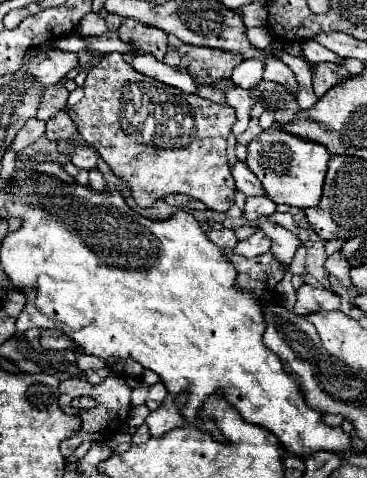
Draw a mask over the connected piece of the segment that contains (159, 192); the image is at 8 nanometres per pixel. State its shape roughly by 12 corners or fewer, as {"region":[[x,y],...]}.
{"region":[[119,52],[67,112],[137,206],[233,206],[235,108]]}

